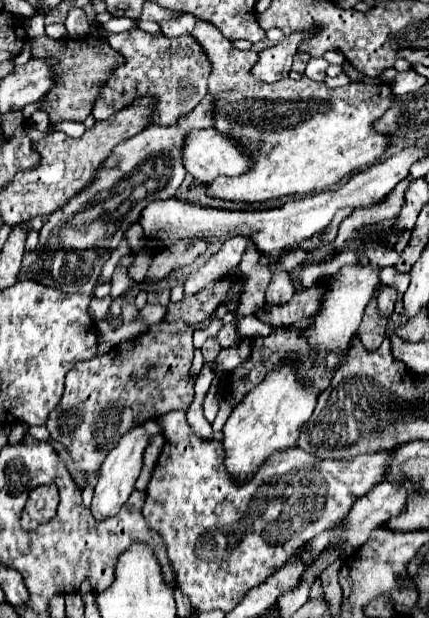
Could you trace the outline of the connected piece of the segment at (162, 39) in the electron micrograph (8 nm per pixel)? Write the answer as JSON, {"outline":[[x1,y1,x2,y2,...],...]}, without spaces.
{"outline":[[91,23,91,35,101,37,101,41,107,41,115,51,119,51,127,59,127,63,119,67,111,75,107,85,101,89,101,95,93,107,95,119,107,119,107,115,113,115,123,107,131,105,135,97,151,95,157,99,157,115,151,119,151,123,171,125,181,115,189,113,205,97,211,65,201,45,195,39,191,41,191,35,173,39,165,35,149,35,141,29,109,33,103,31,99,23]]}

